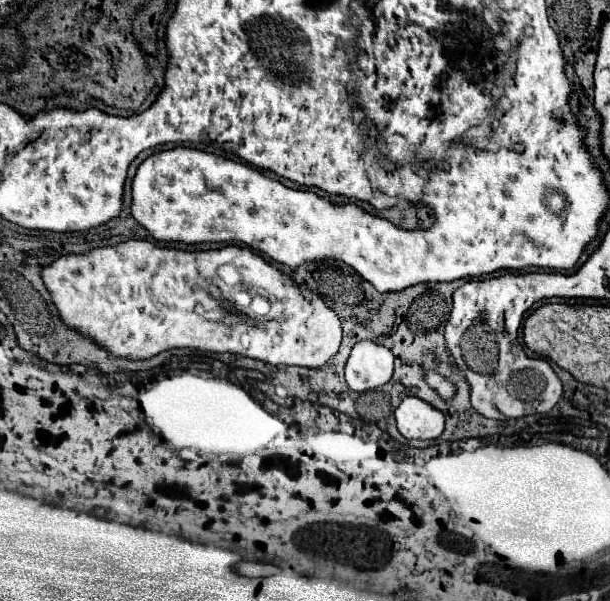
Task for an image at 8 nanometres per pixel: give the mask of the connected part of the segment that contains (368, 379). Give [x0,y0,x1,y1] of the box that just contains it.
[346,341,394,393]

